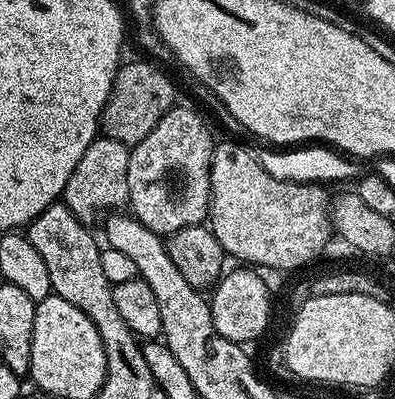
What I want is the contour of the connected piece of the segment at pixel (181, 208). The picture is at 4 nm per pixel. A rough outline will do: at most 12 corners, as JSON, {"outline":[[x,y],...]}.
{"outline":[[173,107],[131,149],[129,209],[170,235],[211,212],[207,125]]}

